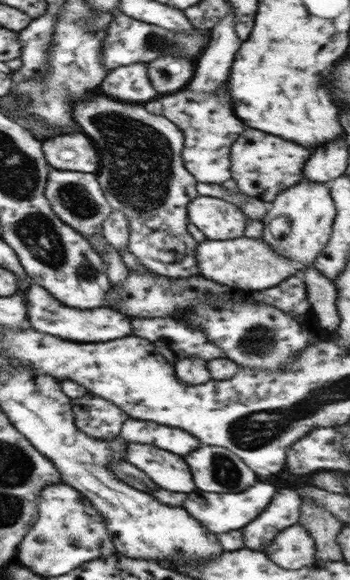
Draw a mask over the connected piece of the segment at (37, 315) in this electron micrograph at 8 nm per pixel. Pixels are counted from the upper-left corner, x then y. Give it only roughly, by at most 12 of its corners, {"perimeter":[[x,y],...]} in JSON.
{"perimeter":[[36,284],[24,297],[30,327],[72,342],[132,334],[110,308],[76,310]]}

